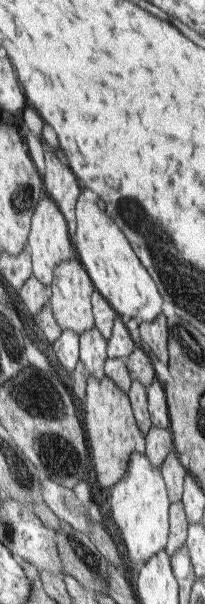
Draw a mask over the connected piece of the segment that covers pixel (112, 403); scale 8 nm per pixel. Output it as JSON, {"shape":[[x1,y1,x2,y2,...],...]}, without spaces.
{"shape":[[89,375,86,379,86,398,82,405,85,411,85,433,87,447,94,461,97,475,94,483,100,491,109,491,114,483,127,471,130,455,145,451,145,435,137,425,128,393,125,393,109,376,97,379]]}

